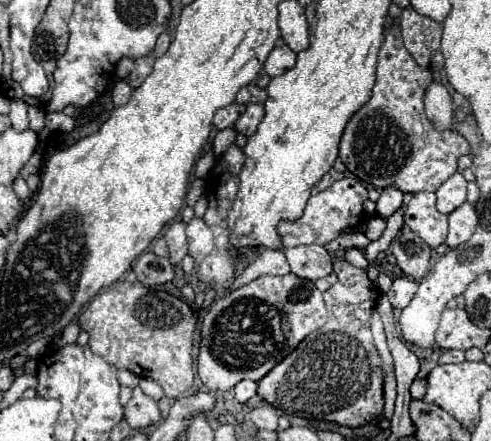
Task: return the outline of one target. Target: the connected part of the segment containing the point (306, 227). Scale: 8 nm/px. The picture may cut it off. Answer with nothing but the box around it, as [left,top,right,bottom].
[278,176,368,248]

